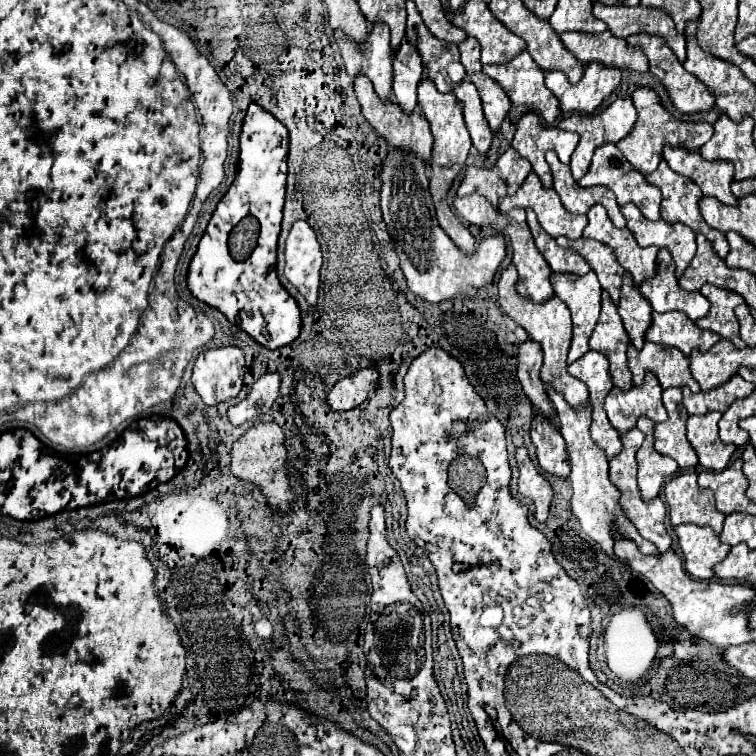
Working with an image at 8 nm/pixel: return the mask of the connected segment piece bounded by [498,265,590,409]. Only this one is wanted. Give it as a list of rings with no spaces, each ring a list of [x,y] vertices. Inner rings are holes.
[[[510,265],[508,269],[502,271],[502,277],[498,281],[498,289],[500,289],[498,291],[498,307],[516,325],[520,325],[530,335],[530,339],[534,339],[540,345],[540,349],[544,353],[544,365],[540,371],[544,385],[552,385],[558,393],[562,393],[562,397],[574,409],[580,405],[588,405],[590,403],[588,401],[588,387],[566,371],[566,353],[568,353],[568,347],[572,341],[572,319],[570,319],[568,307],[556,295],[548,303],[542,303],[542,305],[528,303],[526,299],[520,299],[520,295],[514,289],[514,283],[516,283],[516,269]]]

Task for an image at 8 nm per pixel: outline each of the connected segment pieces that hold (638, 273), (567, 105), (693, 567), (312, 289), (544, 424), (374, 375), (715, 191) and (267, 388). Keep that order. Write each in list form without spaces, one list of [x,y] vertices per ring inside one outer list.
[[[590,207],[588,225],[584,227],[582,237],[596,239],[608,247],[612,247],[616,261],[634,277],[634,285],[640,287],[644,281],[656,275],[656,255],[658,247],[640,247],[634,235],[624,227],[618,229],[608,219],[604,207]]]
[[[590,63],[578,85],[570,85],[568,79],[556,71],[546,73],[546,87],[558,99],[562,113],[594,113],[596,107],[620,85],[620,75],[622,71]]]
[[[676,525],[674,531],[684,553],[686,571],[694,579],[714,579],[714,565],[728,555],[730,545],[720,543],[710,527]]]
[[[296,221],[286,239],[286,279],[304,295],[308,305],[316,305],[320,287],[322,251],[314,229],[306,221]]]
[[[536,415],[532,421],[532,443],[536,445],[536,455],[540,467],[556,477],[568,477],[568,463],[564,463],[564,439],[548,419]]]
[[[374,367],[358,369],[356,373],[336,381],[336,385],[328,391],[326,403],[334,411],[346,411],[358,407],[378,383],[378,371]]]
[[[674,147],[664,149],[664,159],[674,173],[692,179],[704,195],[716,197],[724,205],[736,207],[738,199],[730,191],[730,183],[734,181],[730,163],[708,163],[700,153]]]
[[[266,373],[264,377],[260,377],[252,385],[246,399],[242,399],[240,403],[236,403],[228,409],[230,423],[232,425],[242,425],[246,421],[258,419],[260,413],[270,409],[272,403],[276,401],[278,387],[280,387],[280,375],[278,373]]]

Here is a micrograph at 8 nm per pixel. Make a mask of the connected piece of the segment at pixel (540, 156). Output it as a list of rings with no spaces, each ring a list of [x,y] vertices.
[[[526,113],[516,127],[516,135],[512,141],[512,147],[532,163],[534,173],[540,177],[542,187],[552,187],[552,175],[550,167],[544,159],[544,153],[548,149],[554,149],[558,159],[562,163],[570,163],[570,157],[578,145],[578,135],[564,131],[560,127],[548,127],[540,121],[538,115]]]

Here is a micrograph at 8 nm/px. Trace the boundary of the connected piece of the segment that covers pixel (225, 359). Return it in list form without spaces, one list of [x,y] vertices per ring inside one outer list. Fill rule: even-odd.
[[[236,345],[198,353],[192,383],[206,405],[236,397],[244,379],[244,353]]]

